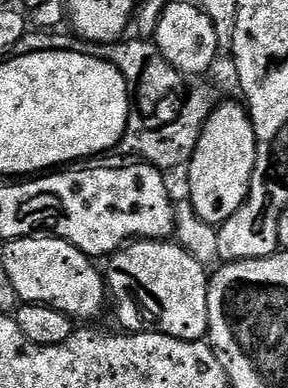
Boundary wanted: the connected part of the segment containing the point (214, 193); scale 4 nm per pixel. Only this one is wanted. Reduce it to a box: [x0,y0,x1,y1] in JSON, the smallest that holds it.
[185,101,255,228]

